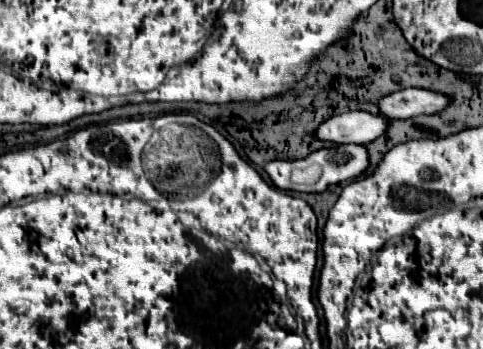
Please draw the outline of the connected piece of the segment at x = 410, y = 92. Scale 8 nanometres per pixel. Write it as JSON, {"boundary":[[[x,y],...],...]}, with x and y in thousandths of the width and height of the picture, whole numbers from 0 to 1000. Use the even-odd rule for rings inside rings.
{"boundary":[[[843,252],[785,281],[785,327],[805,344],[859,338],[872,327],[901,327],[925,304],[925,275],[872,252]]]}

